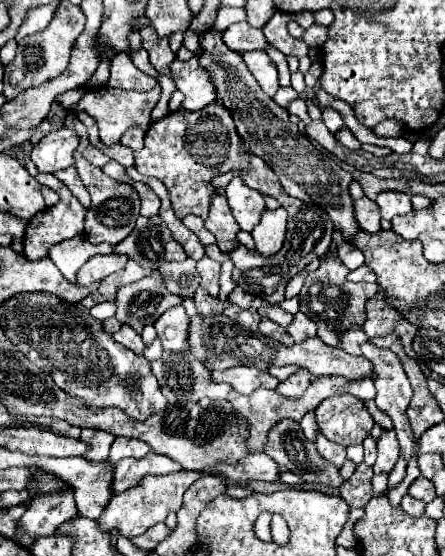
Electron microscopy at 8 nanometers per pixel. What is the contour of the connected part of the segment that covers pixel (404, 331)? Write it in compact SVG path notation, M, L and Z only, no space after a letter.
M379 288L379 292L375 294L375 298L371 298L367 302L367 320L363 324L363 332L369 336L369 338L375 338L375 336L387 336L387 334L395 334L401 344L403 344L403 350L417 360L411 344L413 344L413 338L417 336L417 326L409 324L407 320L403 320L403 316L399 316L399 312L395 312L393 308L387 308L387 304L383 304L383 290Z

